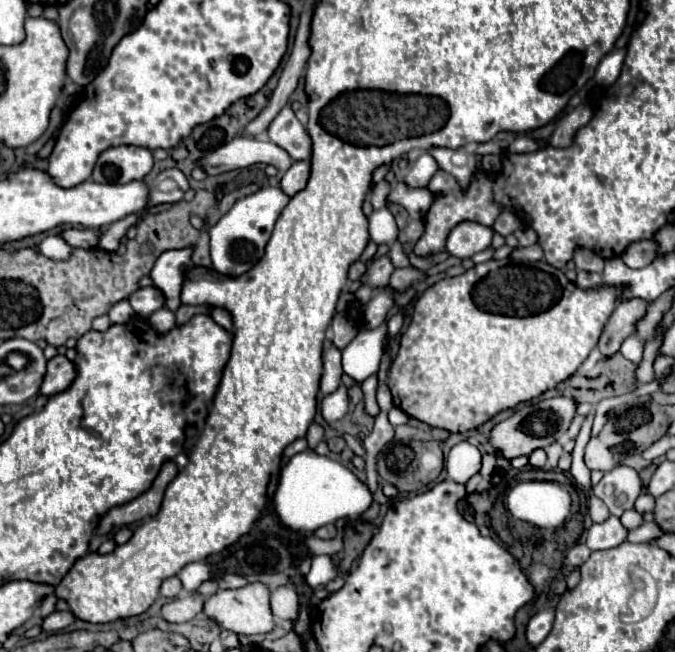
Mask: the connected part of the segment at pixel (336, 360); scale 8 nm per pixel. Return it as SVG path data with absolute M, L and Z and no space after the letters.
M330 347L324 355L324 371L322 371L322 379L320 379L320 391L326 395L326 393L332 393L334 389L338 389L340 377L342 377L340 351L336 347Z

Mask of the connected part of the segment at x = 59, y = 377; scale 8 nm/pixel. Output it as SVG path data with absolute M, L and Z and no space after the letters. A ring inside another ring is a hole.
M56 355L48 361L40 393L46 397L60 393L72 383L74 377L76 377L76 369L74 369L72 361L68 361L64 355Z

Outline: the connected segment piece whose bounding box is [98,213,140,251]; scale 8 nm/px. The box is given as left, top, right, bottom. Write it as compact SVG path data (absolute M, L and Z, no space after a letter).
M130 213L128 217L124 217L124 219L120 219L120 221L116 221L116 223L108 225L108 227L106 227L106 231L104 231L104 233L102 233L102 237L100 237L98 247L100 247L102 251L116 251L116 249L118 249L118 245L120 245L120 239L126 235L128 227L136 225L136 223L138 223L138 219L140 219L140 215L138 215L138 213Z

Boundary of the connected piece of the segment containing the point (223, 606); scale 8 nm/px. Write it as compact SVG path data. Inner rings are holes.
M250 583L242 589L222 589L210 597L204 599L202 613L218 623L218 627L238 633L238 635L254 635L254 633L268 633L274 627L274 617L270 613L268 603L268 587L262 583Z

